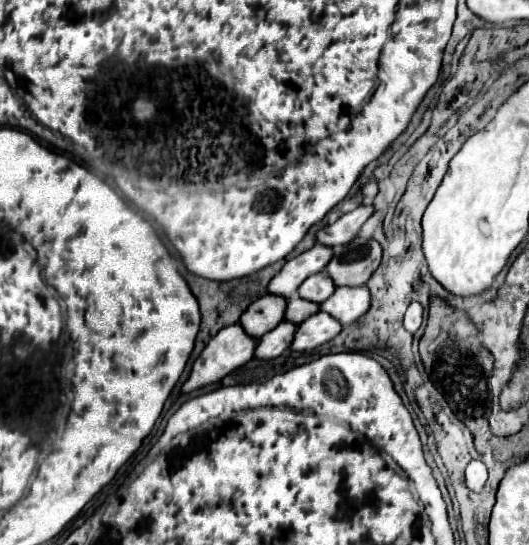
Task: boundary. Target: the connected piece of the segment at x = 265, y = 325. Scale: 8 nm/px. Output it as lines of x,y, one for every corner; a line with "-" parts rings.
265,294
243,312
243,318
239,322
249,336
261,338
269,330
273,330
279,322
285,320
285,308
287,308
287,298

